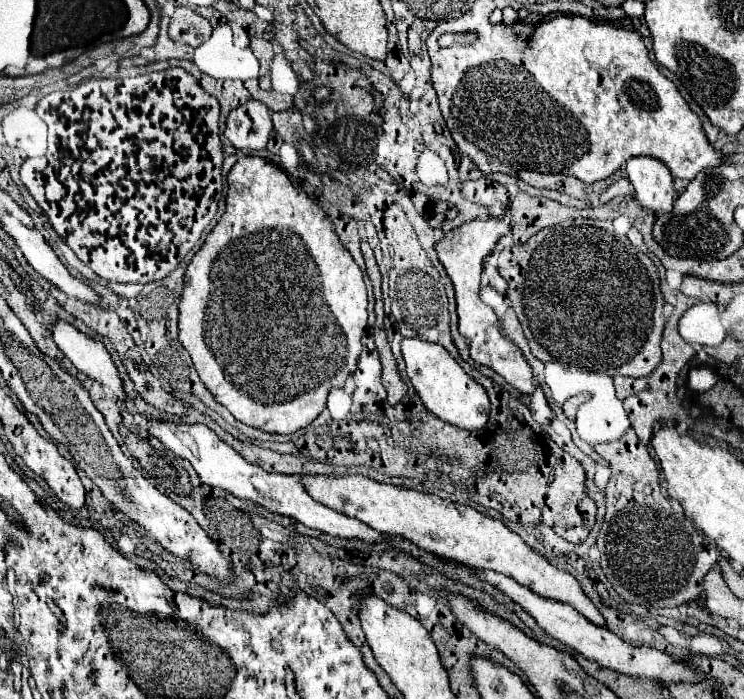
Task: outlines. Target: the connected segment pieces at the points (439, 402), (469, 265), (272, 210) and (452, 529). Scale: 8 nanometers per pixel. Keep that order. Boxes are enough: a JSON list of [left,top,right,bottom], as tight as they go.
[[401,338,491,430],[435,218,533,394],[179,156,367,434],[303,476,607,626]]

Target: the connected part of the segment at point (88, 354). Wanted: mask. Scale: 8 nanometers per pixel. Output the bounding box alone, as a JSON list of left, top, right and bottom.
[51,320,125,402]

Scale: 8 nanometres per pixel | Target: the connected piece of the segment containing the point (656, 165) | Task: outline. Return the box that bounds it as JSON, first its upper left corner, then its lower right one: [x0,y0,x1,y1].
[625,158,675,214]

